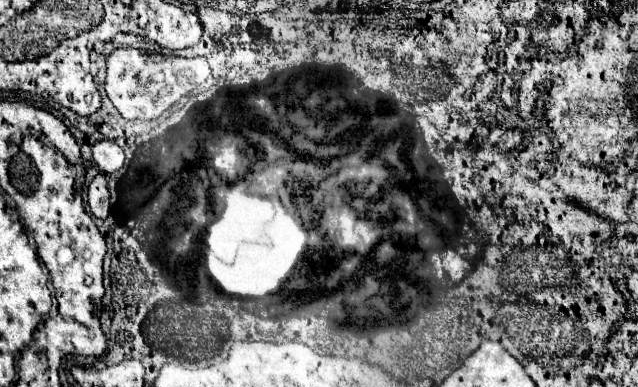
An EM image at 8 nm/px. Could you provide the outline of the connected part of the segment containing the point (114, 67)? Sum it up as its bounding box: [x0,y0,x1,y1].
[106,48,210,120]

